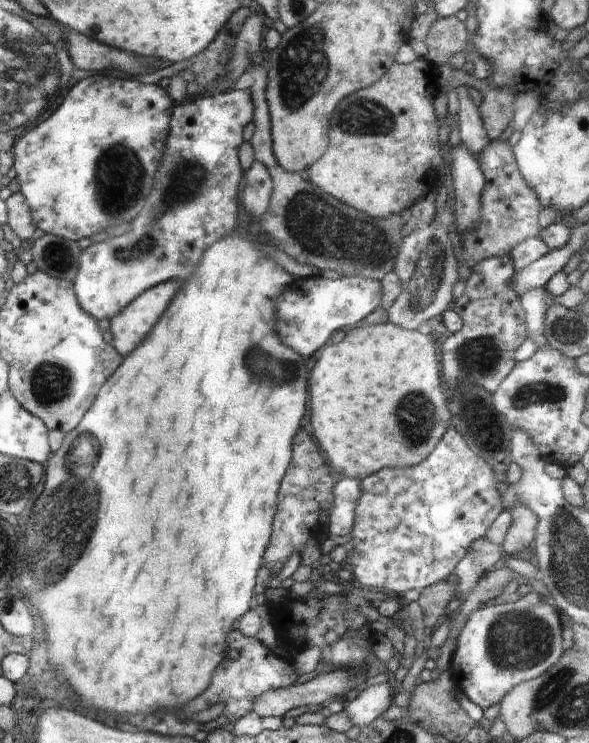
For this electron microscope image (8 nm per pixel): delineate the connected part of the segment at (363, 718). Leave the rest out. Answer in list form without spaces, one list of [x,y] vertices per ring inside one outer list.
[[[393,682],[372,684],[367,689],[353,694],[344,701],[344,712],[353,726],[370,724],[393,705],[394,695],[397,690]]]

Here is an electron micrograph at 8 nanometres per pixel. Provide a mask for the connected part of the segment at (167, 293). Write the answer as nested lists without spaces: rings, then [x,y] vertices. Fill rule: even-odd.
[[[175,279],[161,282],[140,294],[126,309],[109,320],[112,344],[120,354],[128,356],[148,336],[178,288],[180,284]]]

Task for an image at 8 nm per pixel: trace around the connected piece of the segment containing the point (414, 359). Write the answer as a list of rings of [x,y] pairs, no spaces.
[[[380,323],[363,325],[350,330],[344,336],[342,342],[336,344],[330,342],[330,346],[326,346],[320,354],[320,358],[316,360],[312,374],[308,378],[308,422],[312,422],[312,434],[318,442],[318,448],[324,452],[328,464],[332,466],[332,470],[354,478],[358,481],[364,480],[370,474],[374,474],[384,468],[396,468],[396,466],[414,466],[420,464],[428,458],[428,455],[434,450],[436,444],[444,433],[450,427],[450,410],[446,404],[446,396],[442,392],[441,382],[441,363],[437,353],[437,346],[426,330],[410,330],[400,327],[394,323]]]

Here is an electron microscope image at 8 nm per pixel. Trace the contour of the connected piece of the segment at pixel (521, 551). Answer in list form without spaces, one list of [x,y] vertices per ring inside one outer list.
[[[516,502],[514,508],[509,511],[512,515],[512,522],[505,532],[506,540],[503,550],[512,556],[526,555],[535,539],[538,518],[530,508]]]

